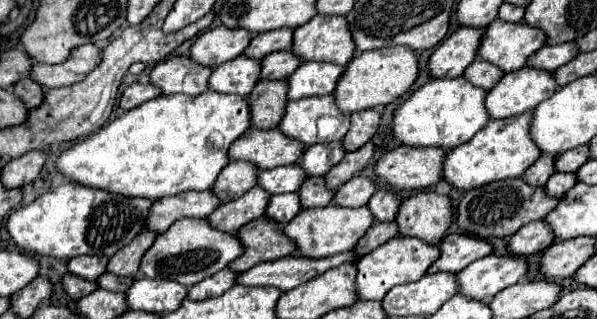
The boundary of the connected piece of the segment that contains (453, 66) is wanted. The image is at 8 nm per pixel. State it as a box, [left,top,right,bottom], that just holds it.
[429,28,485,78]

